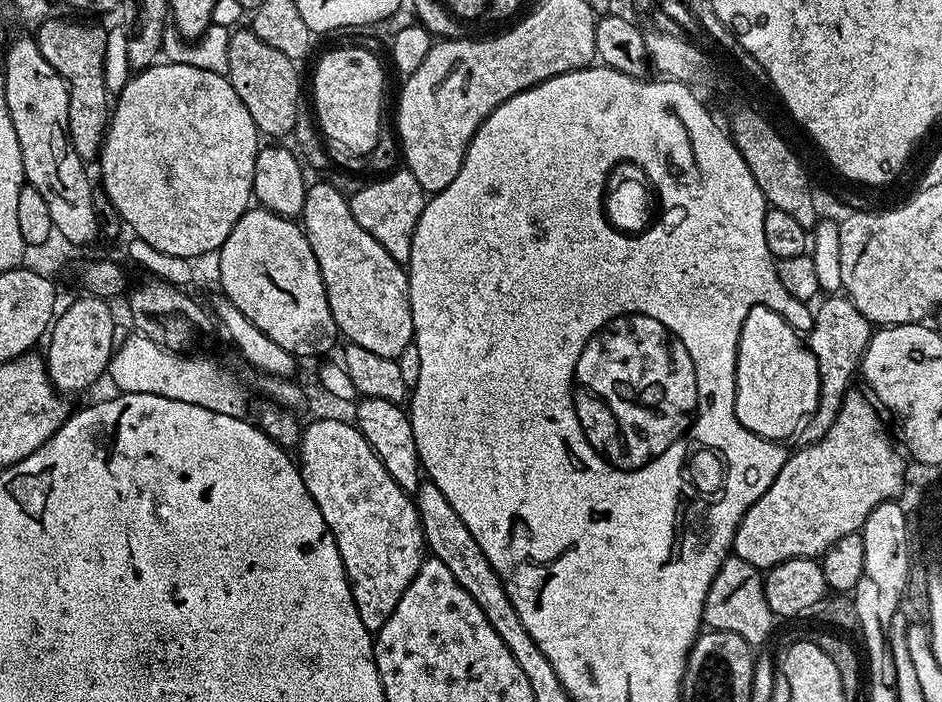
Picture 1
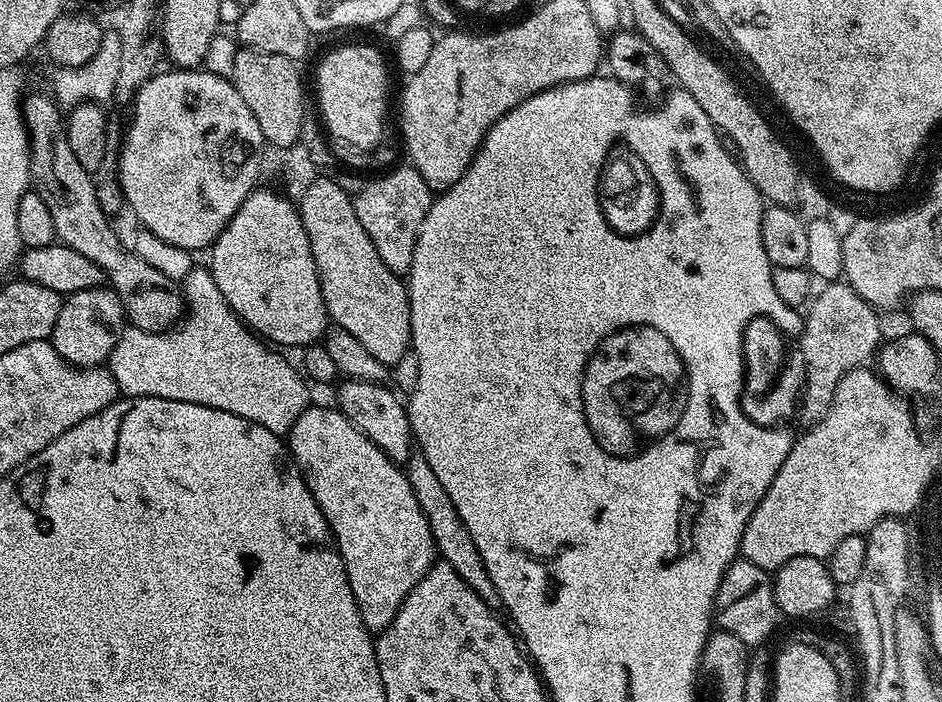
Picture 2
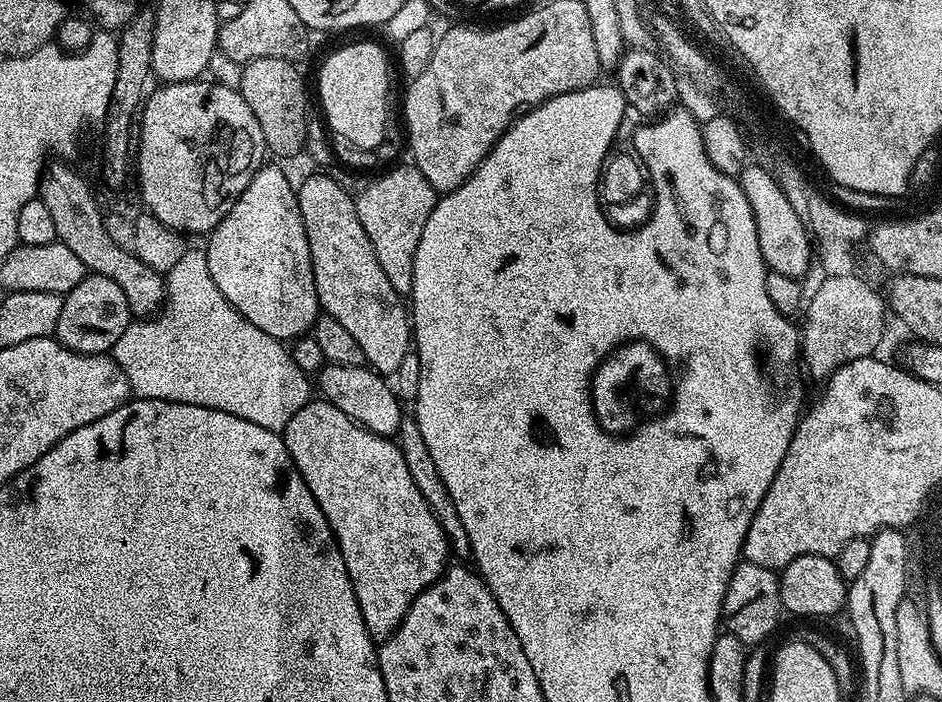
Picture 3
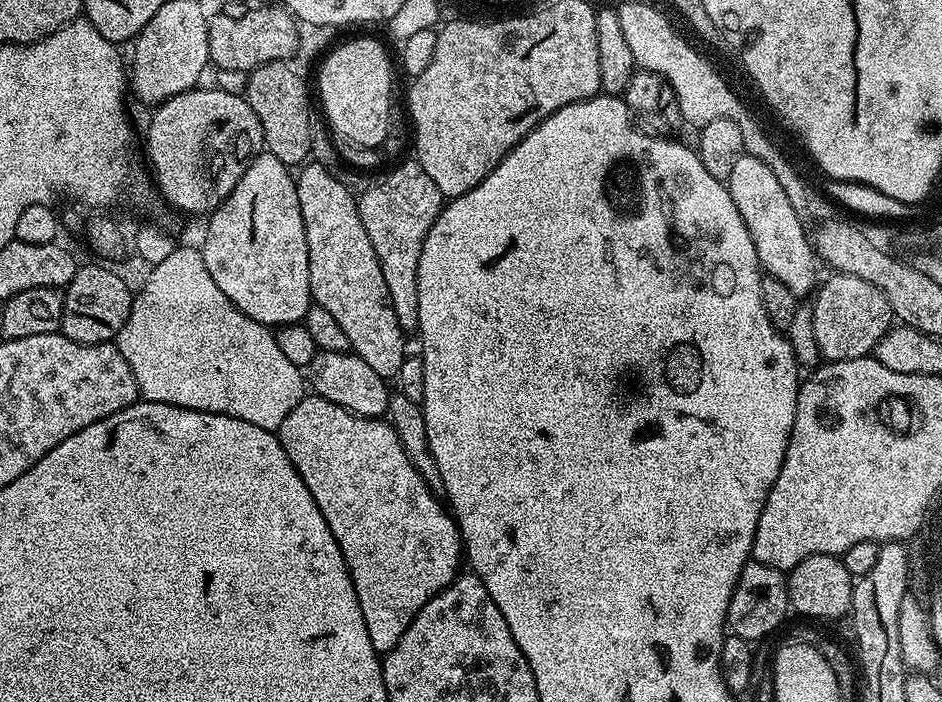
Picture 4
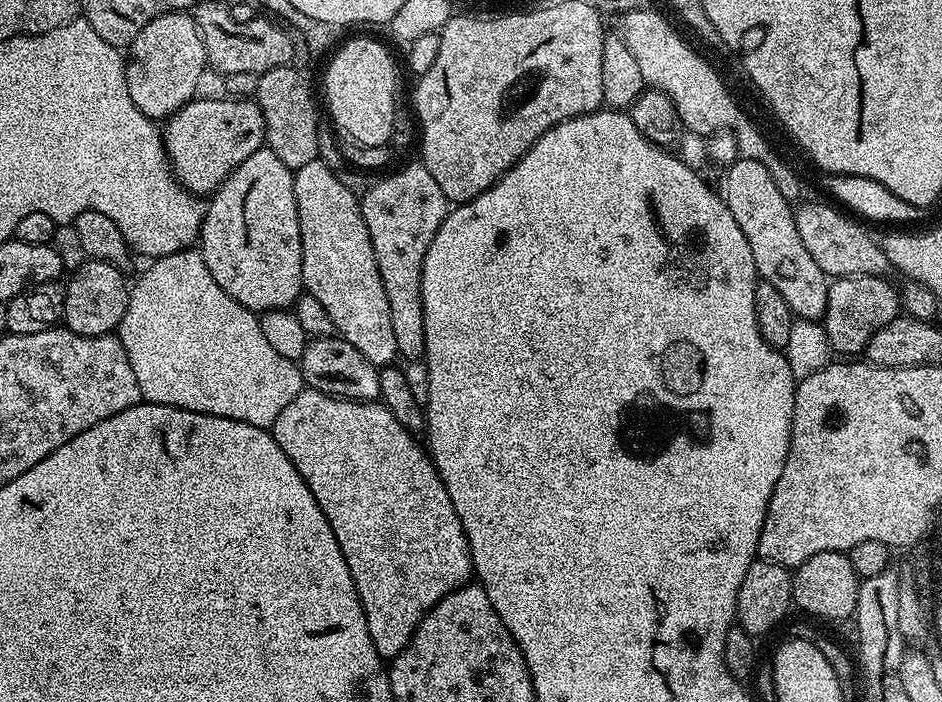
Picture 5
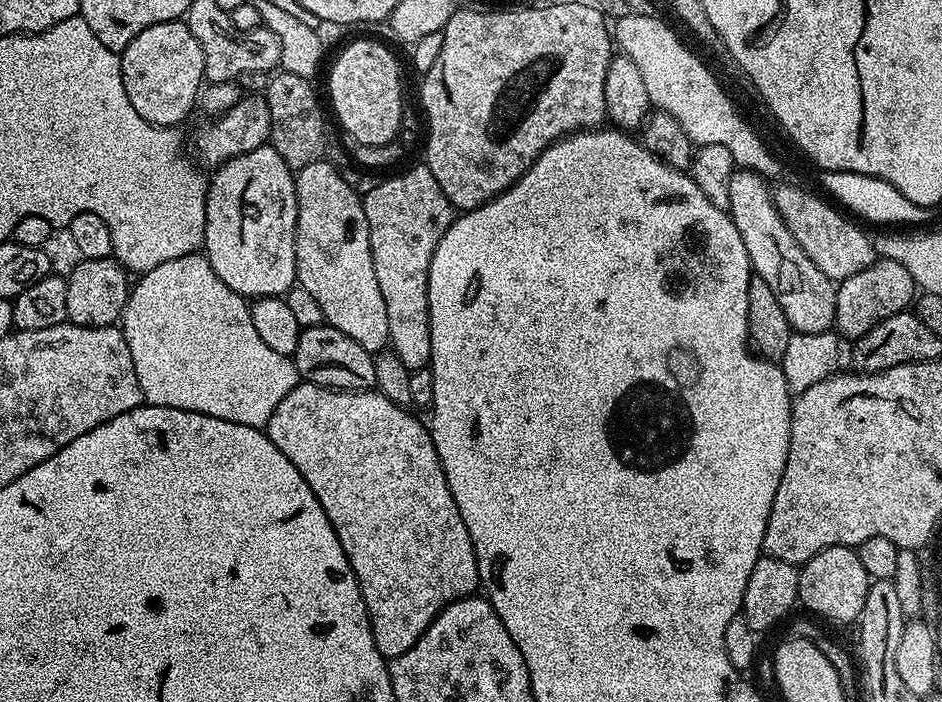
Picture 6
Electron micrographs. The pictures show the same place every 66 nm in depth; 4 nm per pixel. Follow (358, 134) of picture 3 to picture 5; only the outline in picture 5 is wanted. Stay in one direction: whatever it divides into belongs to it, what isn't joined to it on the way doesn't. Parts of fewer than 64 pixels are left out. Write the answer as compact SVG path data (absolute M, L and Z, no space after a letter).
M348 40L337 50L336 57L324 72L324 96L328 99L332 120L344 136L366 147L387 145L391 141L392 131L396 128L396 64L378 41Z

